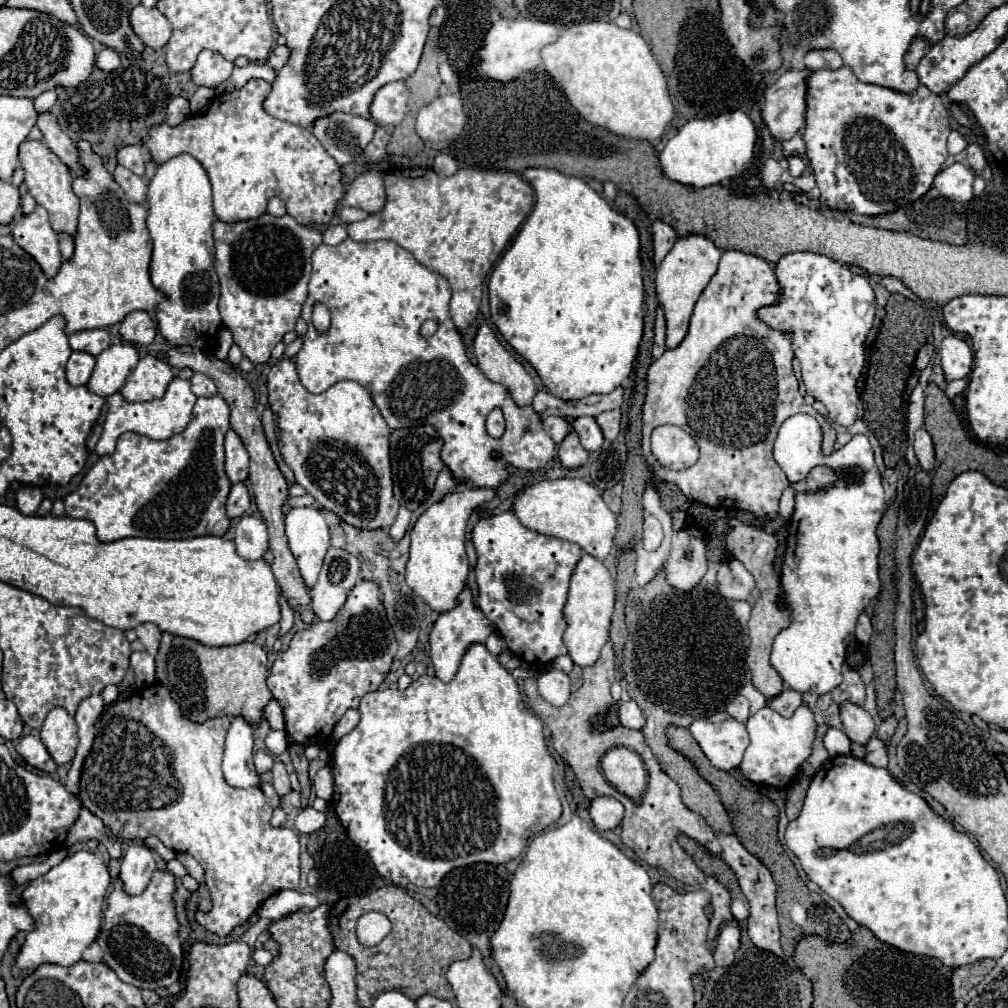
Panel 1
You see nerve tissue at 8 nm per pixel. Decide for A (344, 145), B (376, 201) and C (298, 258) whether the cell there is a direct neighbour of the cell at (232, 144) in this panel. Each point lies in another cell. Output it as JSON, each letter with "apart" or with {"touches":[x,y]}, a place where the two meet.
{"A":{"touches":[325,148]},"B":{"touches":[341,198]},"C":{"touches":[241,220]}}

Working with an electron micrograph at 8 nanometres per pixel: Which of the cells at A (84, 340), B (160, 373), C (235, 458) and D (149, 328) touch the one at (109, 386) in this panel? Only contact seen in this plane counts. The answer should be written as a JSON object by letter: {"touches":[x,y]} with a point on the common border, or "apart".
{"A":{"touches":[105,349]},"B":{"touches":[129,375]},"C":"apart","D":{"touches":[130,342]}}

